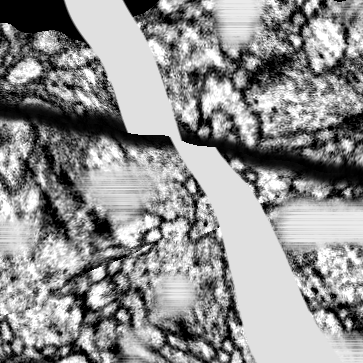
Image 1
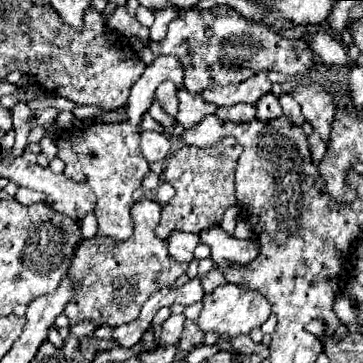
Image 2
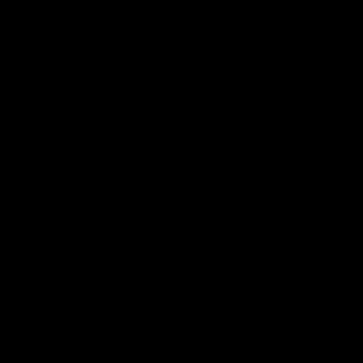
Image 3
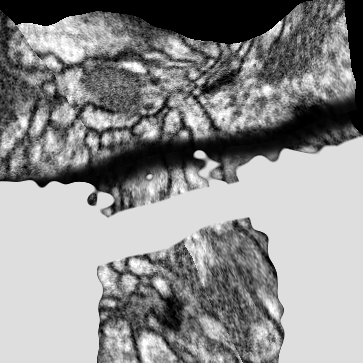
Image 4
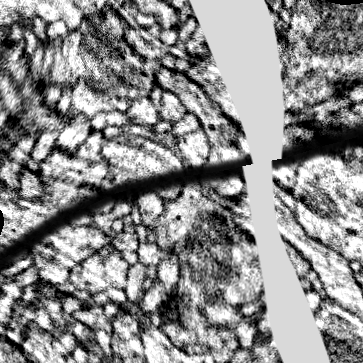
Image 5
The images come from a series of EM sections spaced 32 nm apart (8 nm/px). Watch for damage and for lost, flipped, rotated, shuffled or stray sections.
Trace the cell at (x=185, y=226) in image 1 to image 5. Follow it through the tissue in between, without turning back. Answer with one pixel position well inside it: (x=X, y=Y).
(x=151, y=208)

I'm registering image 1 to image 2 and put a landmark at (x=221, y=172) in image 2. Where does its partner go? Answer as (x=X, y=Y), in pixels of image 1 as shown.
(x=140, y=161)

